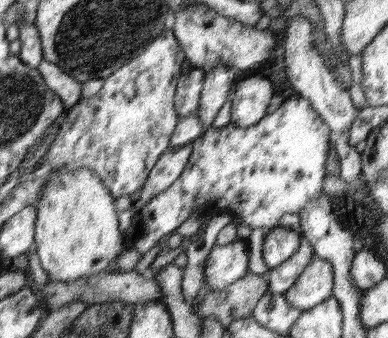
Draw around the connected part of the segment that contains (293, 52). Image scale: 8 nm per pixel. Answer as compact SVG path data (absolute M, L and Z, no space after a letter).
M299 16L291 17L287 21L287 35L284 43L285 72L294 89L294 95L307 98L311 102L320 118L323 118L324 123L332 128L334 137L337 137L340 133L349 133L359 109L352 103L349 91L344 91L340 87L330 69L324 65L319 51L314 48L314 38L310 37L310 21L305 17Z

